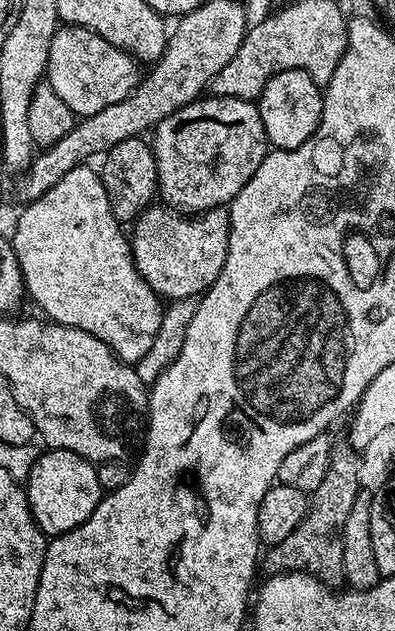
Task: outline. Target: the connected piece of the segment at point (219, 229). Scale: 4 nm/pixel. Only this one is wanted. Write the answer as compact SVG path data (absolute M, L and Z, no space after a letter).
M149 206L136 217L134 223L130 228L130 243L132 246L132 261L136 263L136 269L140 277L146 281L146 283L155 290L156 295L168 300L188 300L199 297L201 294L207 292L208 287L218 278L218 274L222 274L222 266L226 262L226 254L228 253L228 239L230 238L230 222L228 221L228 208L221 206L219 208L212 208L208 212L201 212L195 218L181 218L173 209L167 206Z

